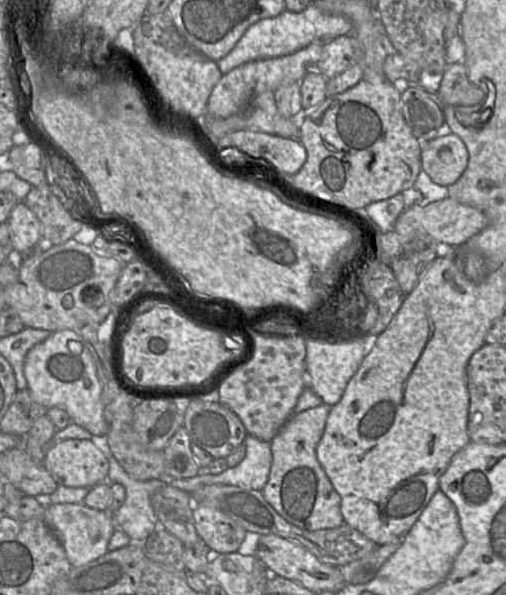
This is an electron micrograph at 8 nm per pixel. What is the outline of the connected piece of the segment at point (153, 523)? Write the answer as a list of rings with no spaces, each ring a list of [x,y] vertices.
[[[97,438],[99,440],[99,447],[106,456],[109,462],[108,481],[110,483],[119,483],[125,488],[125,500],[123,504],[113,513],[111,513],[113,520],[116,524],[116,529],[112,534],[109,543],[108,551],[114,551],[122,547],[127,546],[130,542],[142,543],[159,525],[159,520],[151,506],[150,498],[152,494],[170,484],[167,479],[151,479],[148,481],[138,481],[133,479],[129,474],[121,467],[118,461],[114,458],[110,452],[106,438]]]

